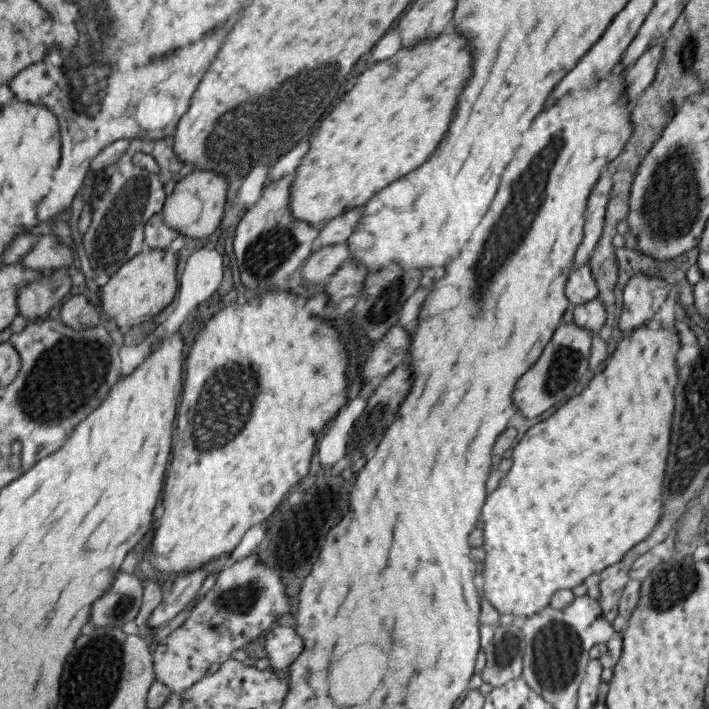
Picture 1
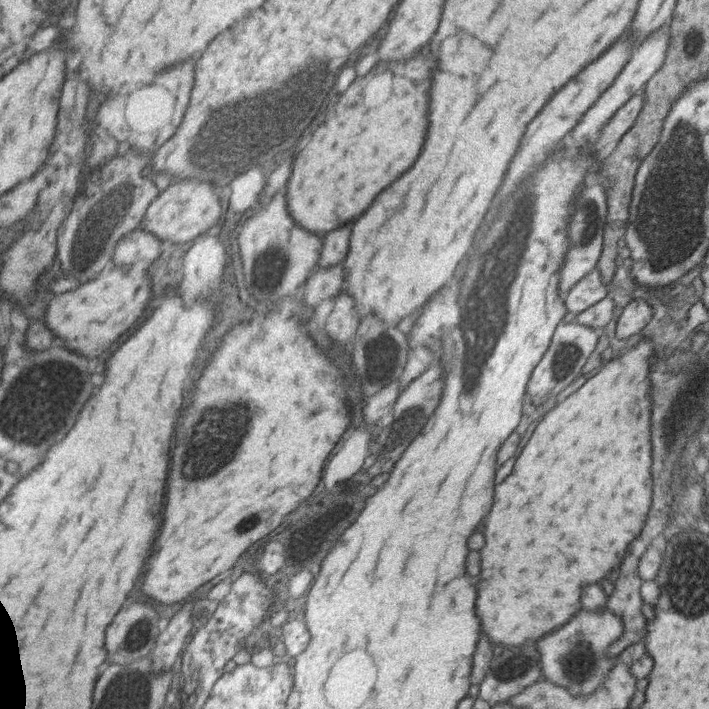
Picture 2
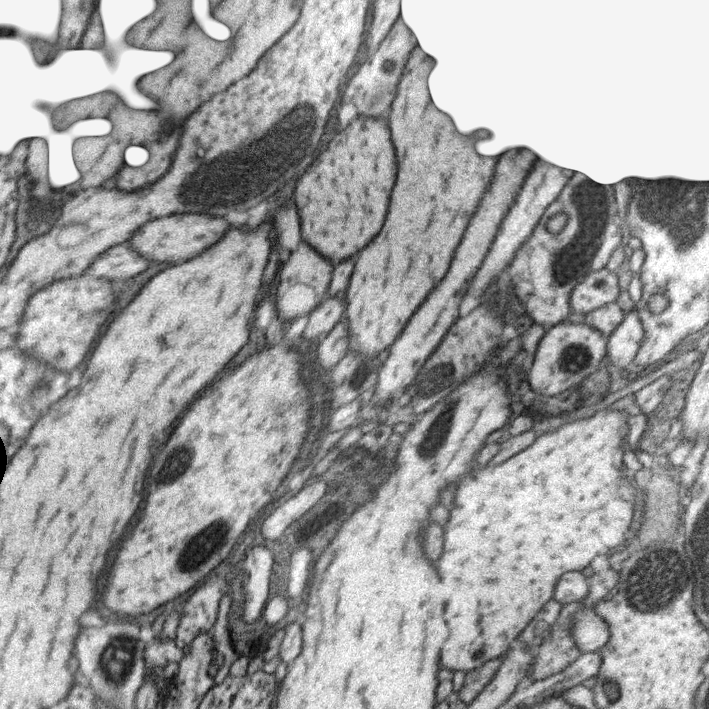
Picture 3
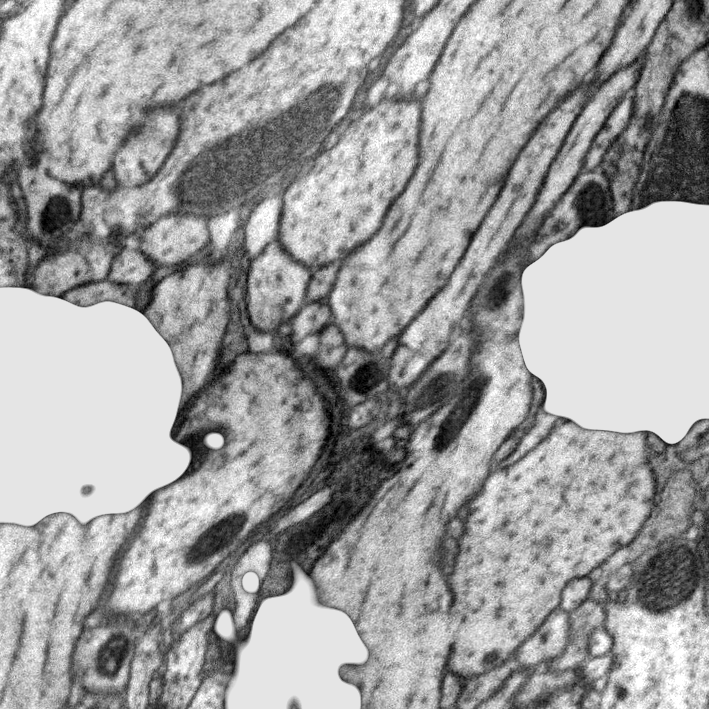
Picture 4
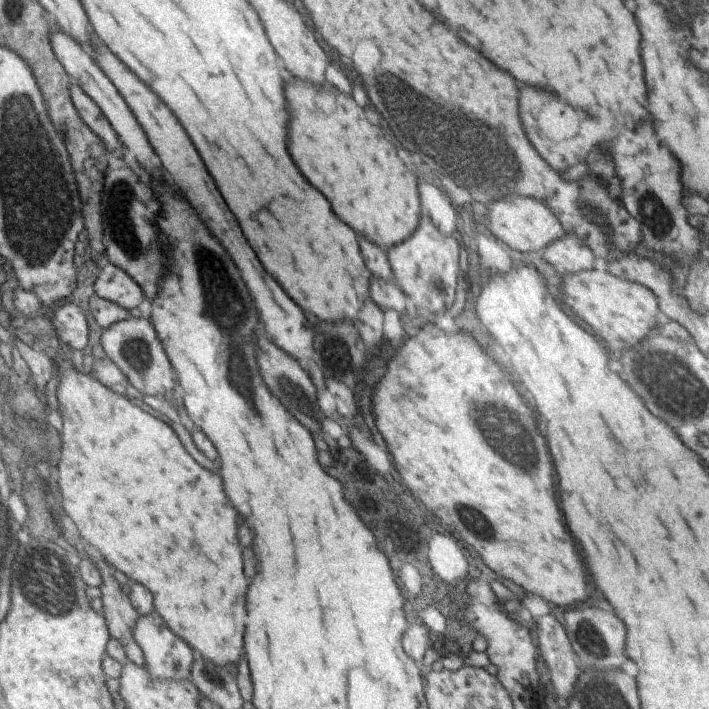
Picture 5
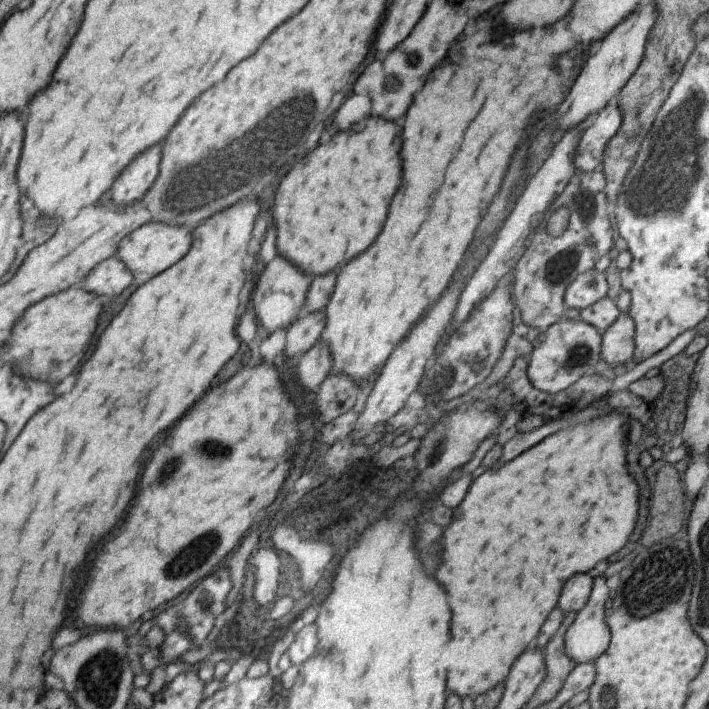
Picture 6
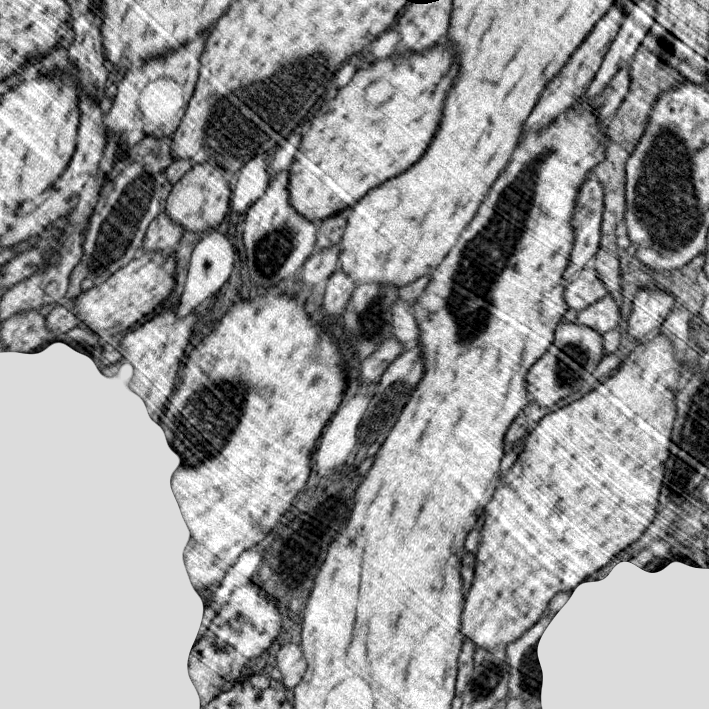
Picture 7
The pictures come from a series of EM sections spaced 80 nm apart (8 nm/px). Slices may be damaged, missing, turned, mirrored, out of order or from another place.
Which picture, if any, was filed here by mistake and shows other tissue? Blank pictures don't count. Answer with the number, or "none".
none

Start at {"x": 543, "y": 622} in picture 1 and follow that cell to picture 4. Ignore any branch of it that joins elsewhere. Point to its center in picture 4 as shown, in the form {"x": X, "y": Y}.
{"x": 545, "y": 645}

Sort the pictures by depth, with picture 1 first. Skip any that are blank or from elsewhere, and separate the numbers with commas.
1, 7, 2, 5, 4, 3, 6

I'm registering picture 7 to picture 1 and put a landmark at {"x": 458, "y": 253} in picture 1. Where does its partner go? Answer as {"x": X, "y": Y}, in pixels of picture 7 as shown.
{"x": 435, "y": 263}

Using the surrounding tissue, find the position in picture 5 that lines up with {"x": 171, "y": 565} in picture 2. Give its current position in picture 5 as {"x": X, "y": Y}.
{"x": 548, "y": 556}

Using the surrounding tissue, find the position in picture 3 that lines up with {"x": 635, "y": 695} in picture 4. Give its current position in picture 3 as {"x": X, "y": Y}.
{"x": 629, "y": 692}

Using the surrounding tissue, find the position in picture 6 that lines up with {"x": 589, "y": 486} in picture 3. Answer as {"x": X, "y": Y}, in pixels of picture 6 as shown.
{"x": 598, "y": 480}

